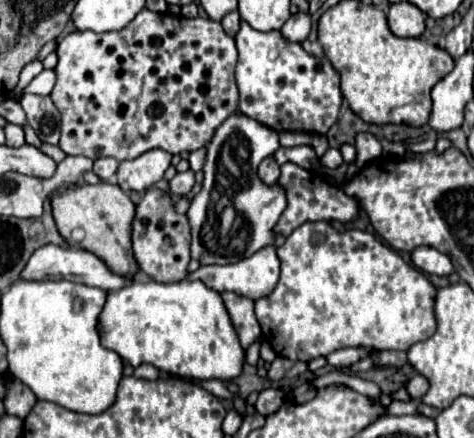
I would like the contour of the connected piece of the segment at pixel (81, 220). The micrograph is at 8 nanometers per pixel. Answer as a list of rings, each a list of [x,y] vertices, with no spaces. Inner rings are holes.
[[[73,184],[51,196],[53,218],[59,234],[75,248],[95,252],[101,260],[111,264],[113,272],[137,272],[135,258],[131,256],[131,216],[135,204],[117,184]]]

